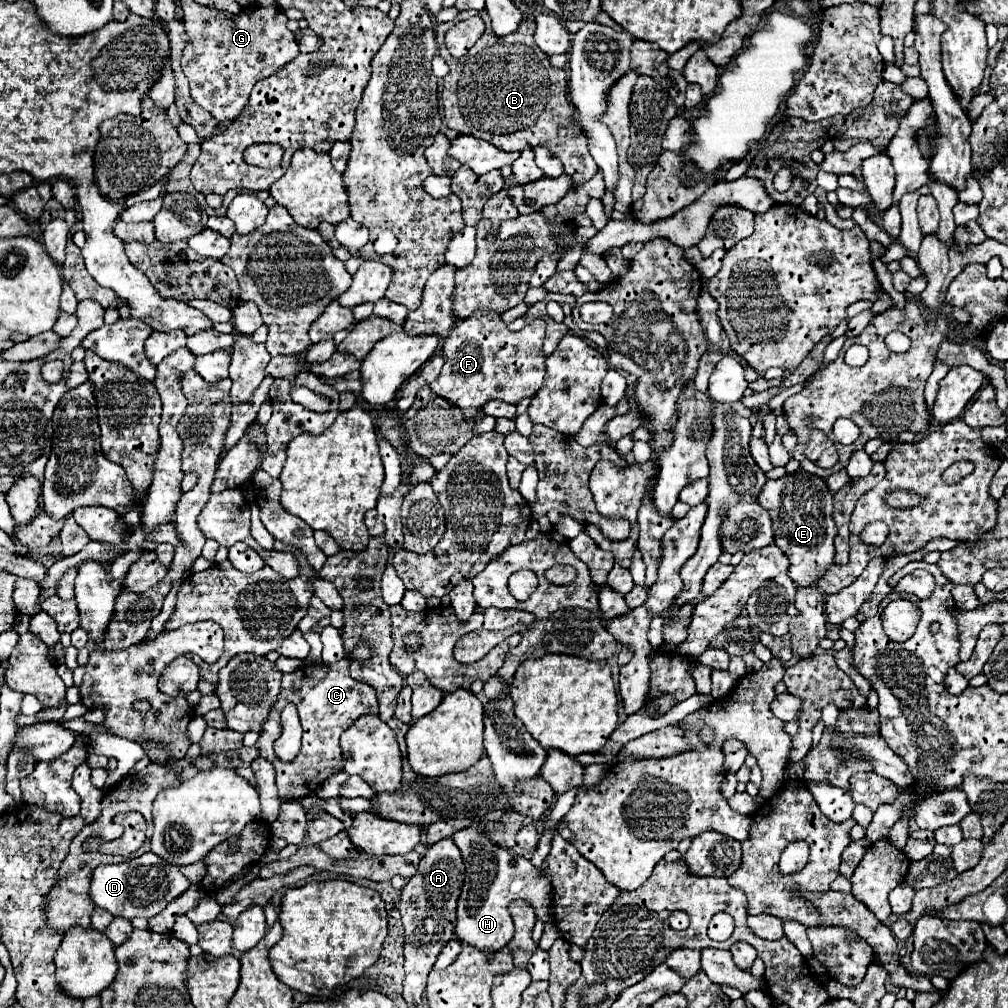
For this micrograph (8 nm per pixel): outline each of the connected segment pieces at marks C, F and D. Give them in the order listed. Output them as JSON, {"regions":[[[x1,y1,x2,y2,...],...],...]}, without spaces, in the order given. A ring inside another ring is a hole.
{"regions":[[[339,660,335,664,307,664,291,674,283,676,283,690,279,694,279,700,269,712,269,718,265,720,257,744,251,748,245,748,243,754,237,754,237,766,235,766,235,754,229,758,229,768,243,768,249,766,255,756,263,756,269,762,273,762,277,770,277,782,279,782,279,798,281,800,295,800,305,798,311,792,315,792,329,776,341,772,341,750,339,750,339,736,355,722,355,718,361,718,363,714,377,714,377,698,373,694,373,688,365,682,357,682,349,676,349,660],[287,702,299,704,299,716,303,724,303,744,301,752,291,762,281,762,275,756,273,744,281,736,281,722,279,712]],[[497,312,485,316,469,316,457,320,445,338,443,352,447,356,439,378,431,384,431,390,445,398,451,406,463,412,465,420,473,420,475,414,489,400,503,400,519,404,523,398,535,396,545,378,545,354,541,350,545,338,545,322,537,320,519,332,509,332,507,324]],[[147,852,135,860,127,860,123,864,113,864,113,866,99,866,97,872,93,872,91,878,91,898,95,902,95,906,115,914,115,916,123,916,123,918,151,918,155,914,159,914,169,902,173,902,175,898,179,898,185,890,189,890,193,884,189,882,189,878,185,878,181,874,181,870,171,864,165,862,163,858,159,858,153,852]]]}

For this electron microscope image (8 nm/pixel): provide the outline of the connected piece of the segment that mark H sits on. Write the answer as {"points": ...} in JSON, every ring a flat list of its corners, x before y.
{"points":[[473,822,471,828,465,828,465,830,459,830,459,834,453,834,453,842,463,854,465,876,467,876,459,894,457,922,453,928,453,934,459,942,473,946,485,952,487,956,493,956,503,946,507,946,515,934,513,920,509,916,507,906,511,900,517,900,517,898,531,902,541,922,553,920,551,918,553,890,551,890,549,878,541,876,539,870,529,860,515,856,513,850,505,850,489,842,481,822]]}

